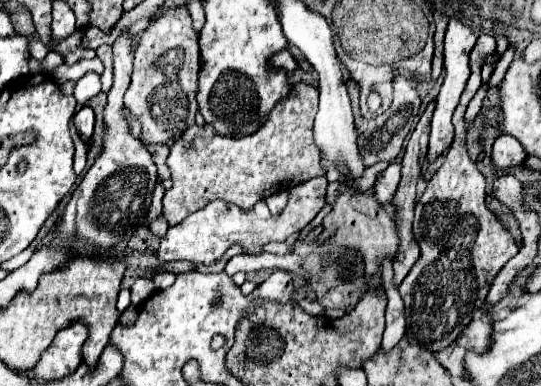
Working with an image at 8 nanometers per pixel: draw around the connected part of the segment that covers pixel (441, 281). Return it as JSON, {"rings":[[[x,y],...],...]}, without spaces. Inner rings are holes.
{"rings":[[[482,31],[470,53],[472,75],[452,119],[456,131],[454,143],[446,153],[444,165],[432,175],[426,191],[416,201],[414,239],[418,241],[422,253],[412,271],[400,283],[398,291],[406,305],[406,337],[410,343],[420,343],[430,353],[438,353],[458,339],[462,329],[466,329],[472,321],[474,311],[482,307],[490,281],[498,275],[506,261],[520,251],[510,231],[484,205],[484,177],[464,149],[464,111],[482,85],[482,57],[494,51],[494,37]],[[428,267],[430,271],[426,271]]]}

